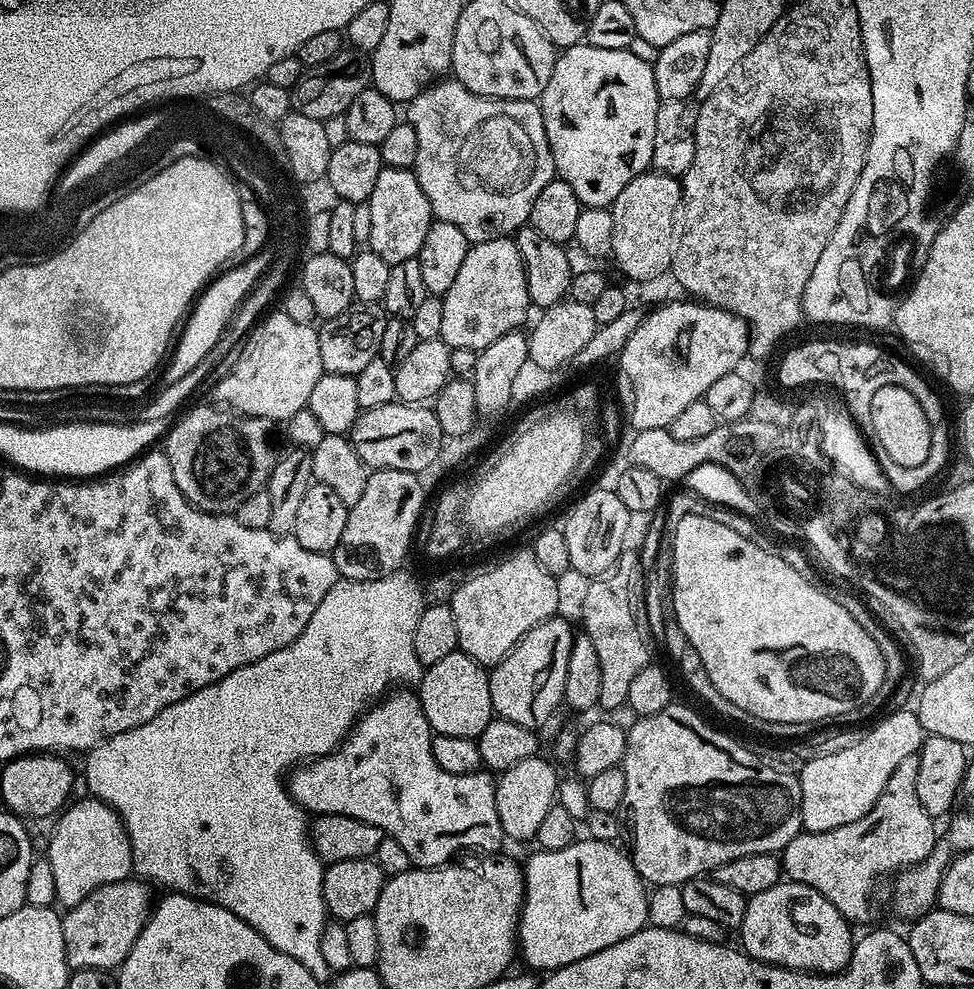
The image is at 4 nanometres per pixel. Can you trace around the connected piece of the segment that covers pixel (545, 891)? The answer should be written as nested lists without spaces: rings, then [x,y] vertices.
[[[578,838],[562,850],[536,850],[522,867],[524,904],[520,907],[518,956],[537,973],[570,966],[578,958],[630,938],[648,924],[649,889],[632,865],[631,855],[616,844]]]

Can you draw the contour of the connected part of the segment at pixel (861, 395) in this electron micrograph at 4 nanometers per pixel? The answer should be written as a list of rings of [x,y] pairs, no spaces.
[[[812,340],[790,349],[778,364],[778,380],[786,388],[796,388],[804,384],[834,385],[846,394],[846,403],[850,404],[851,410],[856,415],[856,427],[863,433],[865,438],[875,437],[872,433],[871,416],[868,416],[868,396],[874,396],[875,390],[881,385],[890,383],[888,380],[888,368],[884,364],[901,364],[904,358],[898,354],[884,352],[874,344],[848,344],[846,342],[834,342],[832,340]]]

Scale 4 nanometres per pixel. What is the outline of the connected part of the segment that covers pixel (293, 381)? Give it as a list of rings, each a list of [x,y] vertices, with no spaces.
[[[283,310],[269,311],[244,337],[237,351],[237,360],[217,382],[216,396],[221,400],[217,401],[225,409],[239,412],[242,416],[257,416],[273,422],[287,422],[294,414],[305,411],[310,393],[314,391],[318,378],[325,373],[322,353],[318,350],[319,337],[320,333],[313,325],[294,322]]]

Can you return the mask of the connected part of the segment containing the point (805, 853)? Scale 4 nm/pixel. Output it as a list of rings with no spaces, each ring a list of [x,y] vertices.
[[[918,755],[911,756],[894,769],[878,802],[874,802],[872,809],[858,822],[850,822],[825,832],[800,831],[782,849],[782,872],[793,885],[805,884],[818,890],[818,894],[826,897],[853,925],[868,924],[880,912],[879,902],[872,900],[876,887],[883,882],[884,876],[891,877],[903,872],[905,868],[921,864],[933,852],[938,843],[936,824],[937,821],[926,814],[926,810],[922,810],[922,802],[918,802]]]

